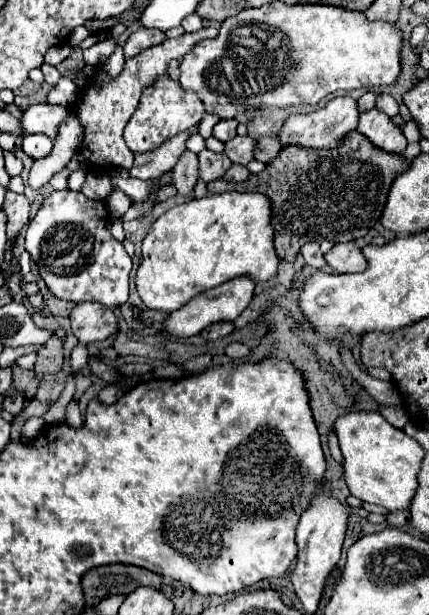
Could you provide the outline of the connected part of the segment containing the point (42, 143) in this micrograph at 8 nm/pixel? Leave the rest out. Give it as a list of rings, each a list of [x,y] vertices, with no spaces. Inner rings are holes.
[[[39,133],[39,135],[23,137],[21,149],[31,159],[39,159],[39,157],[47,157],[51,153],[51,147],[53,147],[53,141],[49,137],[43,137],[43,133]]]

